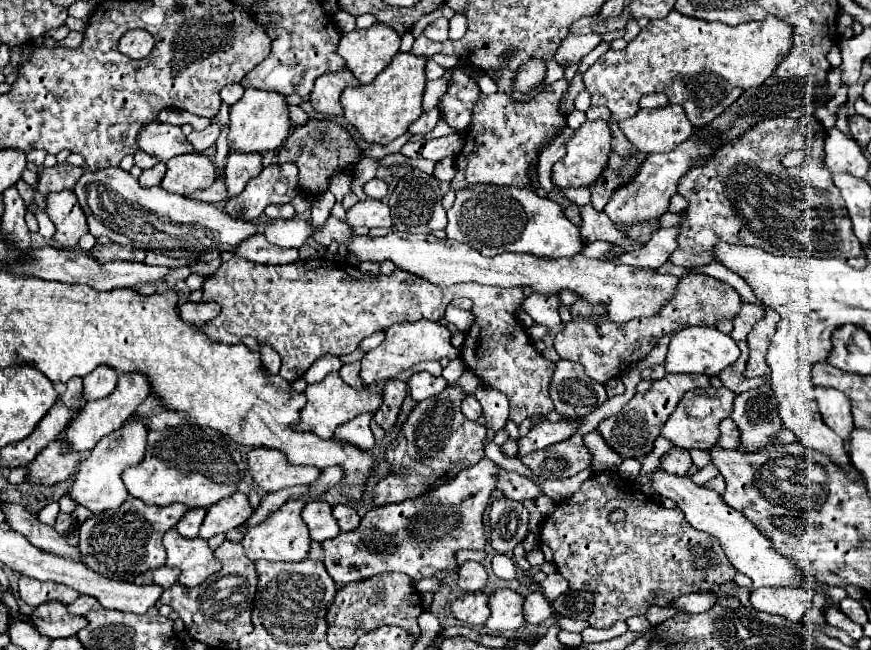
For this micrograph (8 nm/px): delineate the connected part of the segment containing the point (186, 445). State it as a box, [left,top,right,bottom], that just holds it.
[121,424,247,508]

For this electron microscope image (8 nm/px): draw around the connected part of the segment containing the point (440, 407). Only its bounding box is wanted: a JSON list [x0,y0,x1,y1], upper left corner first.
[375,384,487,506]

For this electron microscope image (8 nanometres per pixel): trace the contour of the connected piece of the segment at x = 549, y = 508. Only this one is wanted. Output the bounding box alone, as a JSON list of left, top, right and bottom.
[533,494,555,516]

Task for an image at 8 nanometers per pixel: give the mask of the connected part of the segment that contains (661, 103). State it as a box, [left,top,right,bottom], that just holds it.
[639,94,669,108]

